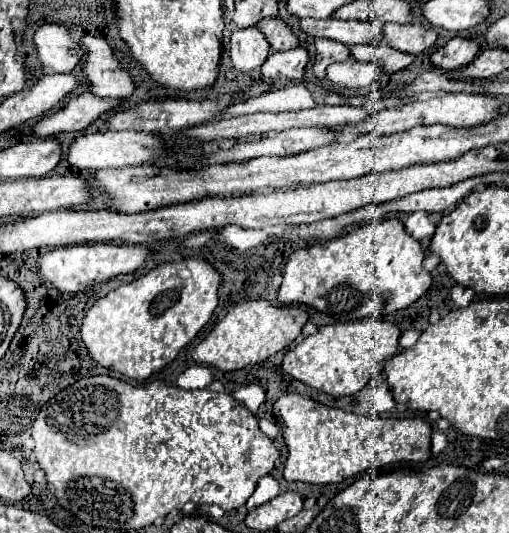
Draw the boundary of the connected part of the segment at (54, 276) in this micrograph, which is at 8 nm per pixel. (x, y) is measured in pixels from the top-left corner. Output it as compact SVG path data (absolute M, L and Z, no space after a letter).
M78 244L78 246L66 246L52 252L44 252L38 256L38 274L44 282L54 286L58 292L80 292L88 286L100 284L108 278L130 274L138 270L150 252L144 246L130 246L130 244Z

